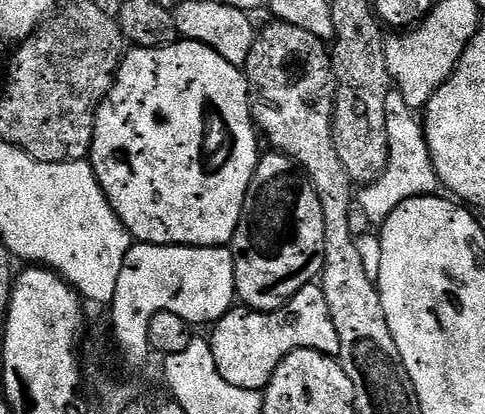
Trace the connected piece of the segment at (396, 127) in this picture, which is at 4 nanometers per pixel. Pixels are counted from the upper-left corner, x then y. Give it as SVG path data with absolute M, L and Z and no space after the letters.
M391 90L387 94L387 138L389 139L389 157L387 166L378 180L366 184L356 193L356 207L367 214L370 225L380 226L385 223L396 208L416 196L428 196L436 193L439 181L435 166L431 162L429 147L425 141L425 129L422 121L415 117L414 109L403 102L401 93Z

